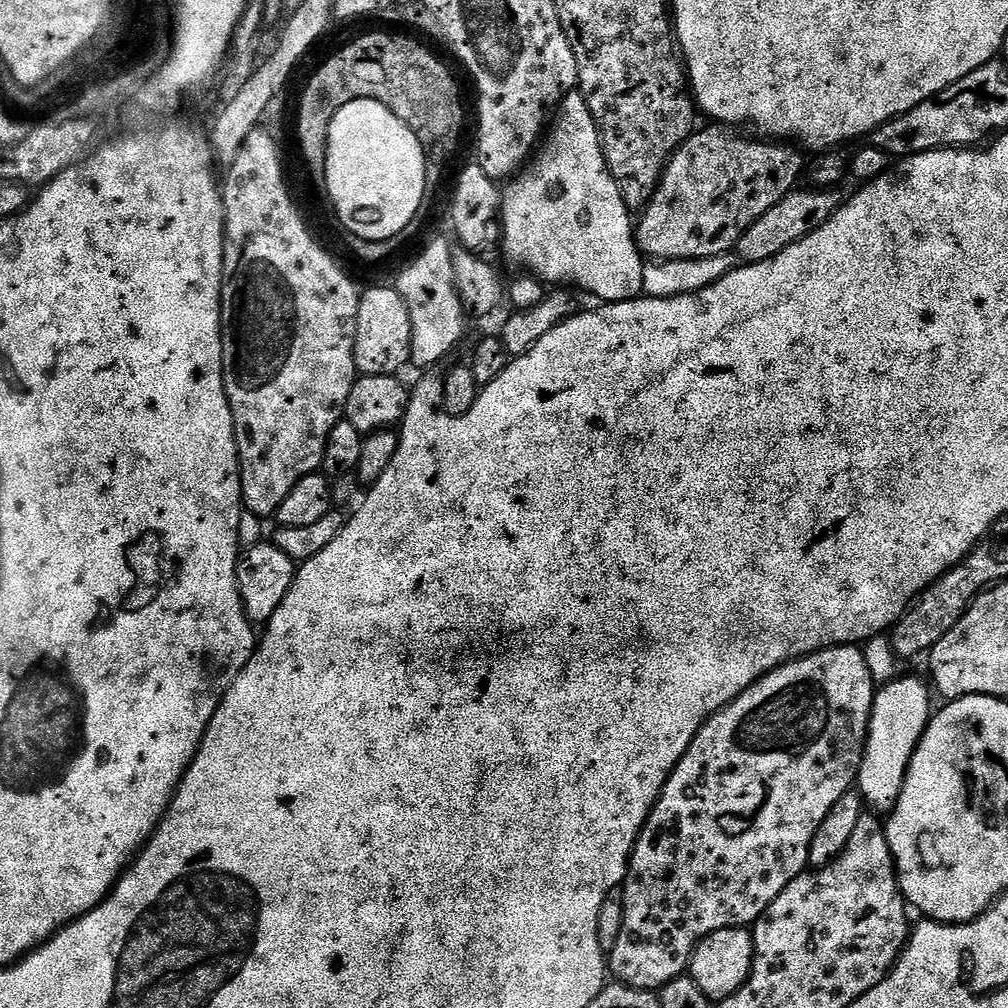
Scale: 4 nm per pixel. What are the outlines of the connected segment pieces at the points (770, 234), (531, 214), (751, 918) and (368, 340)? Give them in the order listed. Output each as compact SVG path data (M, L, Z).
M811 191L791 192L789 196L782 198L782 202L778 202L778 206L774 206L774 210L766 210L766 214L762 214L762 218L758 218L758 222L754 222L754 226L750 226L750 230L746 230L746 234L742 234L742 238L734 249L735 255L740 255L744 264L761 264L774 259L778 254L782 254L782 250L794 246L794 242L806 238L814 230L818 230L826 222L830 222L830 218L840 209L842 203L839 191Z
M579 91L570 93L570 95L561 102L559 108L557 108L554 113L554 119L550 124L550 131L547 133L542 147L535 153L534 159L531 163L529 163L527 167L525 167L523 171L521 171L519 175L507 185L507 187L508 186L508 189L506 187L503 189L502 203L500 205L500 225L504 228L502 252L506 257L506 260L508 256L510 263L517 264L517 266L520 267L520 270L535 276L537 280L543 280L545 285L568 286L564 284L573 284L574 287L581 288L582 291L589 292L592 296L597 296L597 298L600 299L597 301L604 304L635 300L643 293L644 266L646 262L643 253L636 247L634 220L633 217L632 220L630 218L632 212L631 209L628 209L626 206L621 191L618 190L617 183L614 182L614 178L610 174L609 168L606 166L604 147L600 144L600 127L594 122L594 118L590 114L590 106L586 106L586 102L584 101L583 96L580 95Z
M843 644L837 648L823 648L820 652L811 652L797 660L789 660L780 668L767 672L761 680L755 680L751 688L734 698L719 712L713 712L710 719L698 730L694 742L686 750L686 754L678 762L678 766L670 774L666 786L660 791L660 801L652 807L648 821L636 839L632 857L628 863L628 876L624 879L624 921L618 934L618 942L614 942L614 950L610 954L610 972L619 983L628 988L640 988L644 992L665 988L674 978L685 975L692 963L696 948L710 934L727 928L748 928L755 925L767 913L768 907L786 890L794 878L798 878L809 867L808 855L810 842L814 842L814 834L818 826L822 826L822 818L830 814L830 806L842 798L854 784L856 773L864 760L864 743L868 741L868 719L872 717L872 697L874 681L866 666L863 647L855 644Z
M395 287L388 288L368 288L360 292L360 305L358 306L358 326L356 327L356 341L354 342L354 362L356 370L360 376L394 376L403 373L404 367L409 367L412 359L412 331L410 330L410 310L406 310L406 302L402 294L396 291Z

